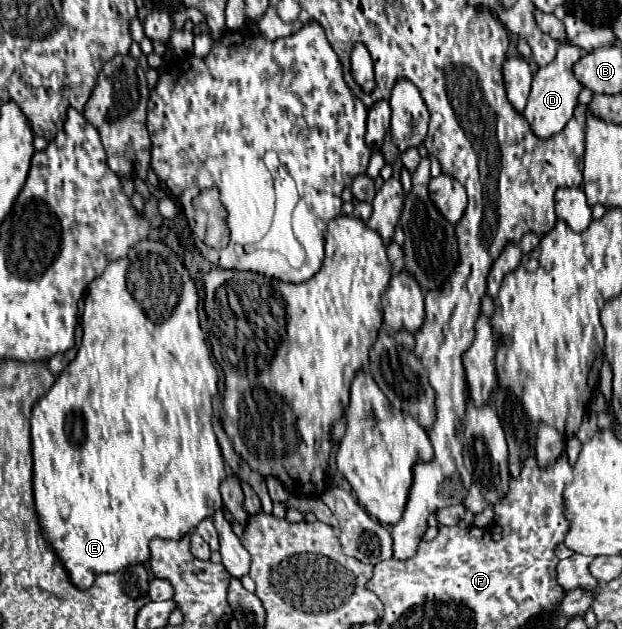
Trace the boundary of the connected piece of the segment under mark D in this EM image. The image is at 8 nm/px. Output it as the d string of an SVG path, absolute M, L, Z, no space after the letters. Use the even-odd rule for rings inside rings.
M562 42L560 48L558 48L558 54L556 58L542 66L536 74L534 74L534 80L532 80L532 90L530 90L530 96L528 96L528 104L522 112L522 116L526 118L526 122L530 124L530 130L546 140L554 134L558 134L566 122L570 120L572 112L574 112L574 106L578 104L578 94L582 90L580 82L574 78L572 74L572 64L578 62L578 58L582 58L586 54L586 50L582 48L576 48L576 46L570 46L568 42Z

